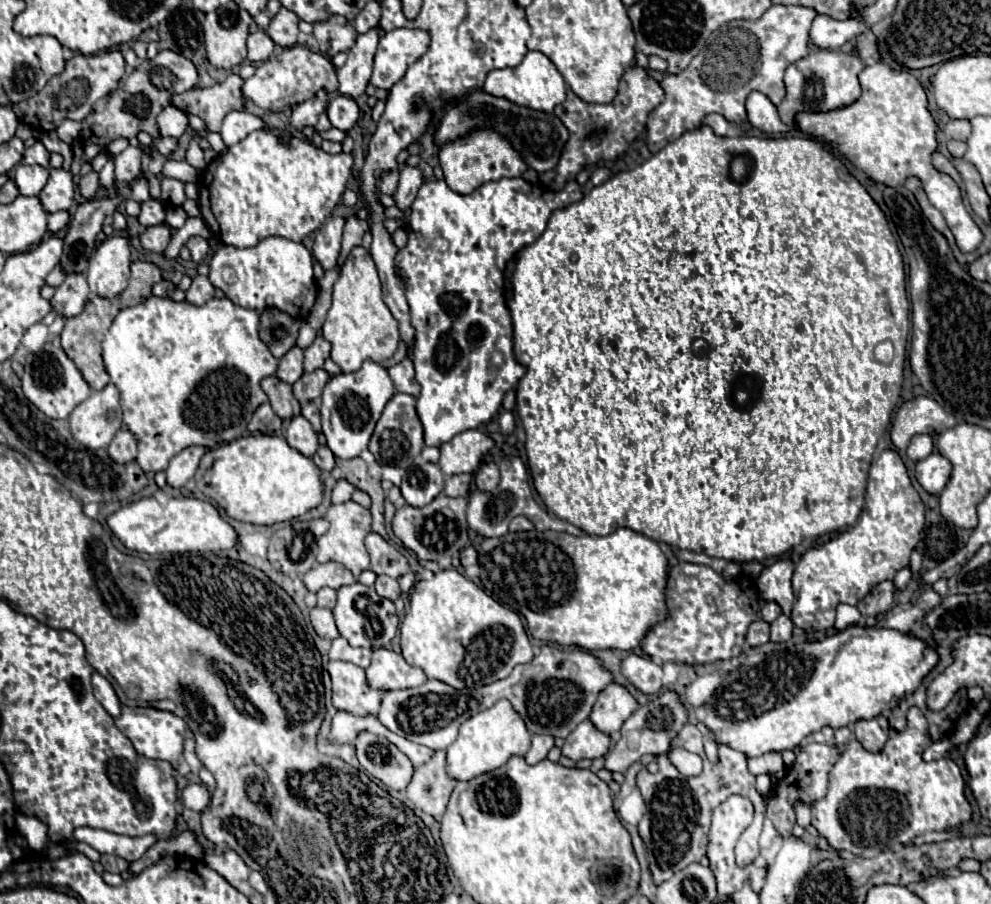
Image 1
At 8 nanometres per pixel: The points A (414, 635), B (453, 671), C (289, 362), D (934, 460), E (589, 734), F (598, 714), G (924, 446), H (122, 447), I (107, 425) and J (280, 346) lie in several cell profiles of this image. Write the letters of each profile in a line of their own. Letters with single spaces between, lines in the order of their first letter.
A B
C
D
E
F
G
H
I
J

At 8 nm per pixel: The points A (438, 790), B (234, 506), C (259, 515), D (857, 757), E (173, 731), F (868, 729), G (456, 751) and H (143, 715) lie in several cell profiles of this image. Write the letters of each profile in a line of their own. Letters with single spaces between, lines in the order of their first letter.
A
B C
D
E H
F
G

